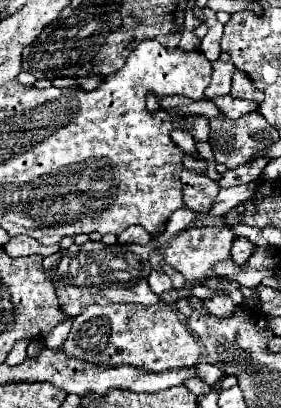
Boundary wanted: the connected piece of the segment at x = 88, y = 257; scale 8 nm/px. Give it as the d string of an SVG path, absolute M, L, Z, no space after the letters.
M158 236L154 238L154 244L146 244L146 246L136 246L136 244L112 244L112 246L106 246L102 242L92 242L88 240L86 244L82 246L76 246L76 254L70 254L70 252L56 252L56 254L50 254L42 260L42 270L46 272L46 276L50 276L52 284L56 290L62 290L62 310L68 314L68 316L78 316L82 314L88 306L92 304L100 304L100 306L106 306L106 304L114 304L114 302L134 302L134 304L156 304L158 302L158 296L154 296L154 292L150 292L148 288L148 276L152 272L150 264L148 264L148 256L154 248L160 248L160 240Z

